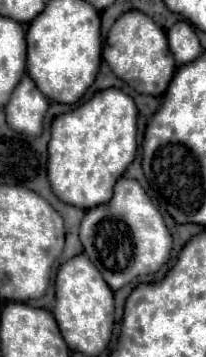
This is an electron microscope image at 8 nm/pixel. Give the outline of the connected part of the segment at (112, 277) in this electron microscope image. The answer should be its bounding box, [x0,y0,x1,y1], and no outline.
[79,177,171,291]

